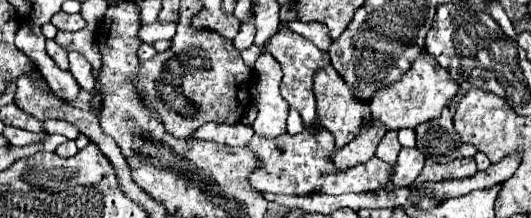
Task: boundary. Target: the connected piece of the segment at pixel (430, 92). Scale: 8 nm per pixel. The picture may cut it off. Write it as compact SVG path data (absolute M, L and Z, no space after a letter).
M423 52L399 82L381 88L375 94L369 108L373 118L381 120L389 130L401 130L401 128L415 128L421 122L439 118L443 106L447 106L455 96L457 96L457 84L451 80L447 70L435 66L435 60L431 60L427 52Z

